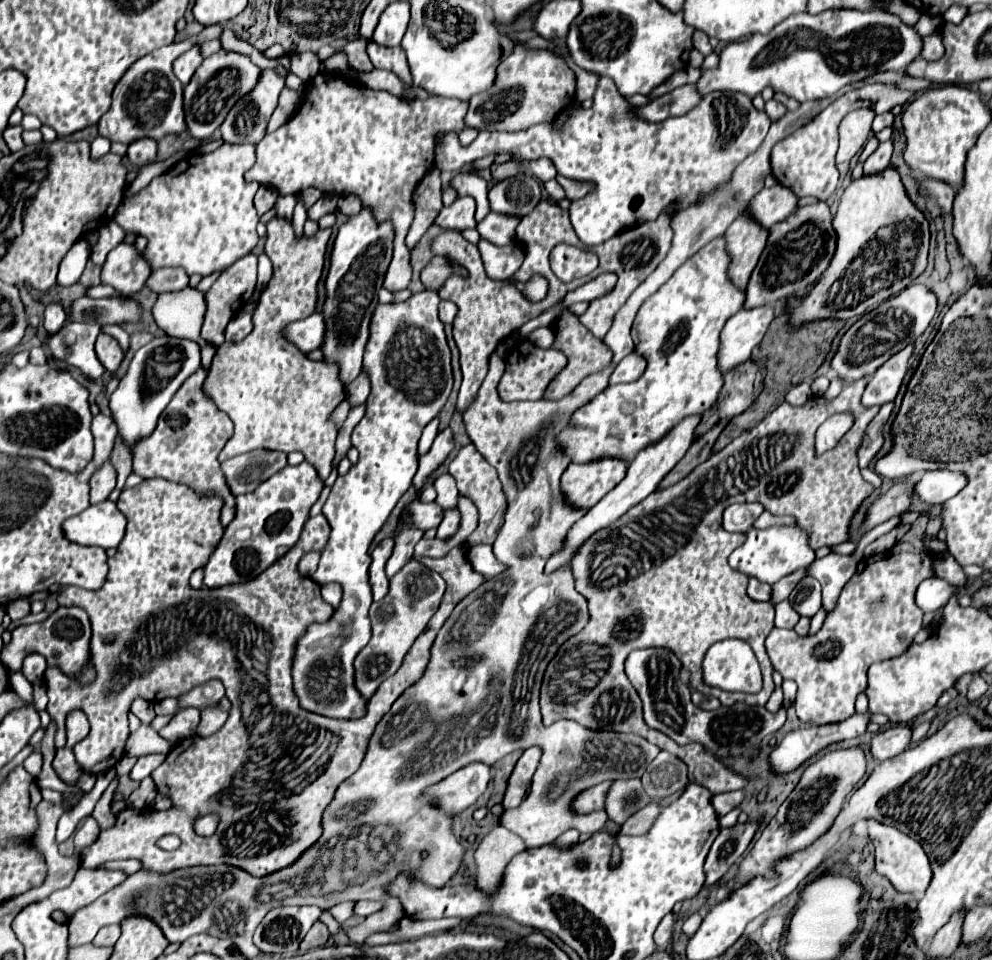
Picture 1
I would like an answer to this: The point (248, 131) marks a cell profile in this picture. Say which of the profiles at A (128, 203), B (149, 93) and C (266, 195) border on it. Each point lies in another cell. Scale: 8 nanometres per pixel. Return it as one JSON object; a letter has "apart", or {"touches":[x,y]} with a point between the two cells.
{"A":{"touches":[239,143]},"B":"apart","C":"apart"}

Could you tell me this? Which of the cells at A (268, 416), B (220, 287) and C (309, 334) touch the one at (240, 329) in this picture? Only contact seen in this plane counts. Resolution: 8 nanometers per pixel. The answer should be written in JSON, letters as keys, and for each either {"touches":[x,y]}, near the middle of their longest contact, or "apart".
{"A":{"touches":[251,323]},"B":{"touches":[225,329]},"C":"apart"}

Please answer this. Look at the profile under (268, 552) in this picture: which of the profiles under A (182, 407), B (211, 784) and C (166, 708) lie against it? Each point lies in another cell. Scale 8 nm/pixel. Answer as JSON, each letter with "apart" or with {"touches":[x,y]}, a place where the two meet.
{"A":{"touches":[234,512]},"B":{"touches":[267,568]},"C":"apart"}

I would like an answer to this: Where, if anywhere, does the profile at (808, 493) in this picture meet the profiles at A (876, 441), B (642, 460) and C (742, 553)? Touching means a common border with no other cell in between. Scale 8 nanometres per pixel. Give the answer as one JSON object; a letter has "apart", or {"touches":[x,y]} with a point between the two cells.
{"A":{"touches":[863,436]},"B":{"touches":[611,524]},"C":{"touches":[730,555]}}

